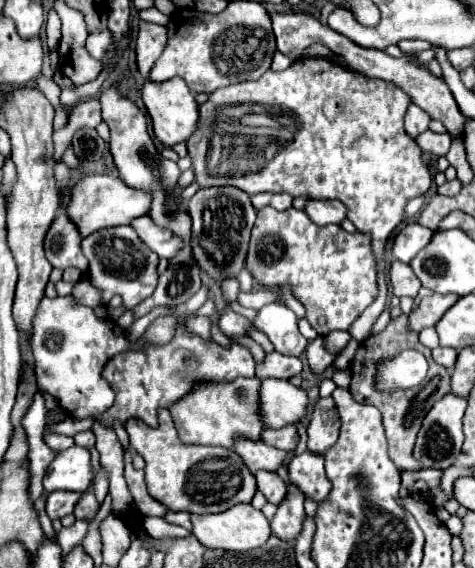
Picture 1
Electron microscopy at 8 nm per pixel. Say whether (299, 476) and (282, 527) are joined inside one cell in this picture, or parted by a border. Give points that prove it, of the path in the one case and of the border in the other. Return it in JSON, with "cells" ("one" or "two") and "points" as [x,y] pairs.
{"cells":"two","points":[[288,484],[294,485],[305,496],[305,499]]}

